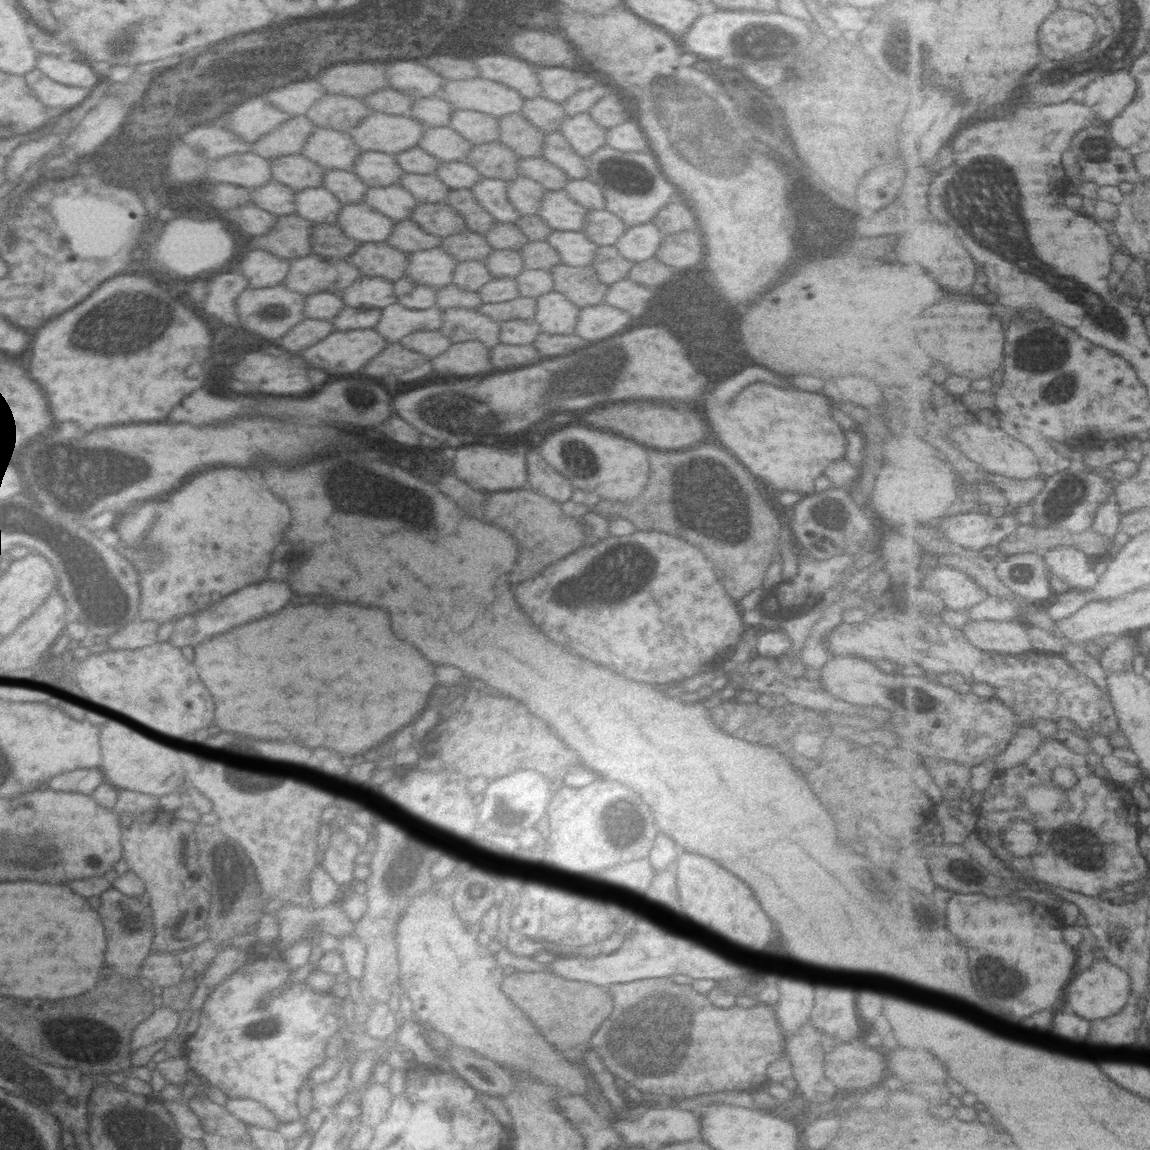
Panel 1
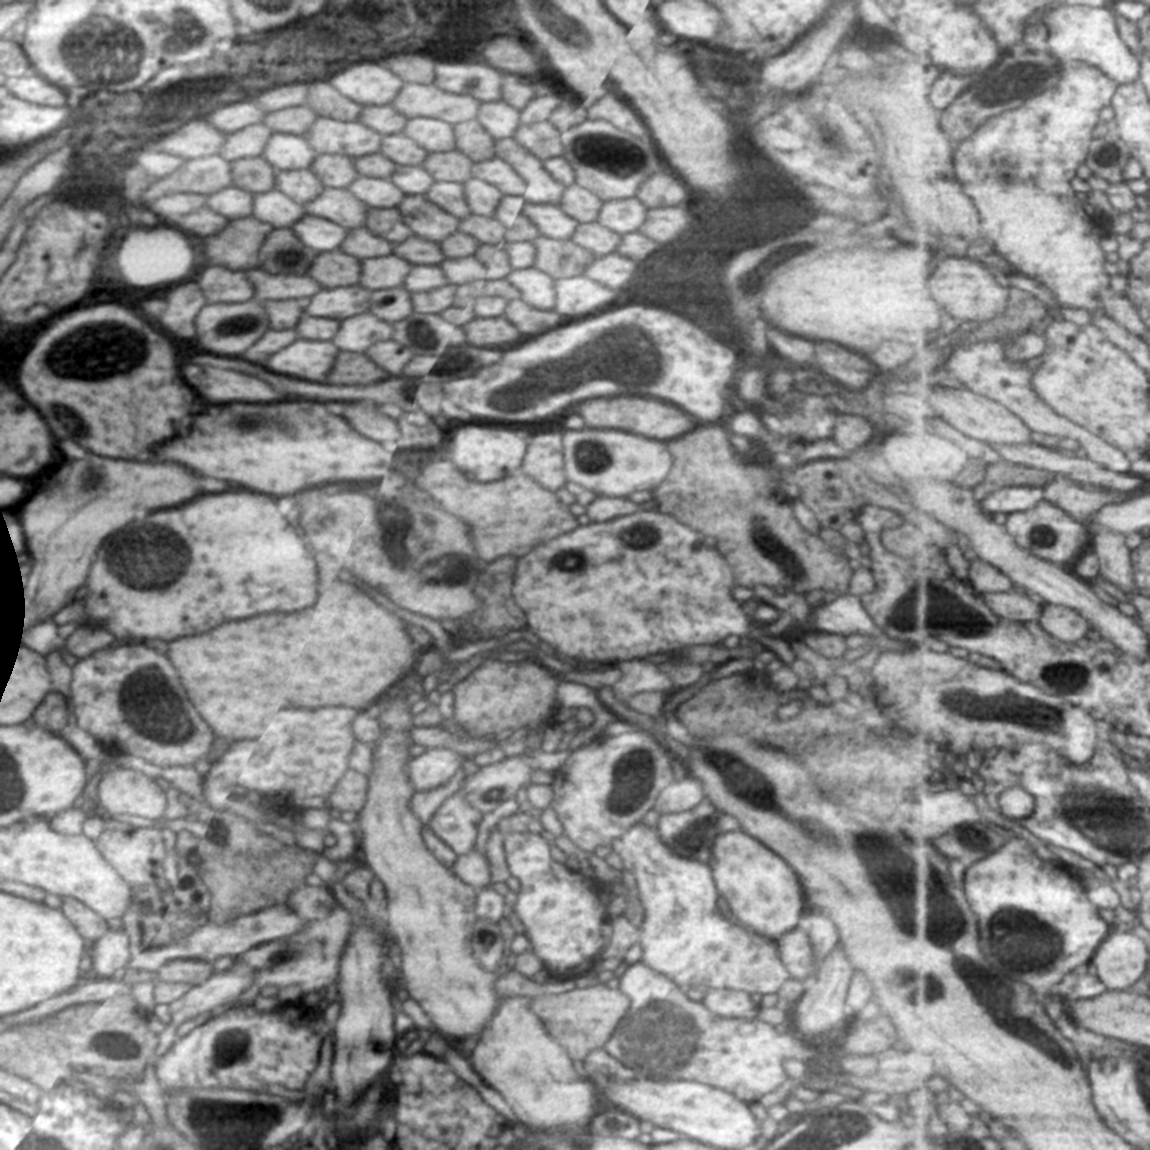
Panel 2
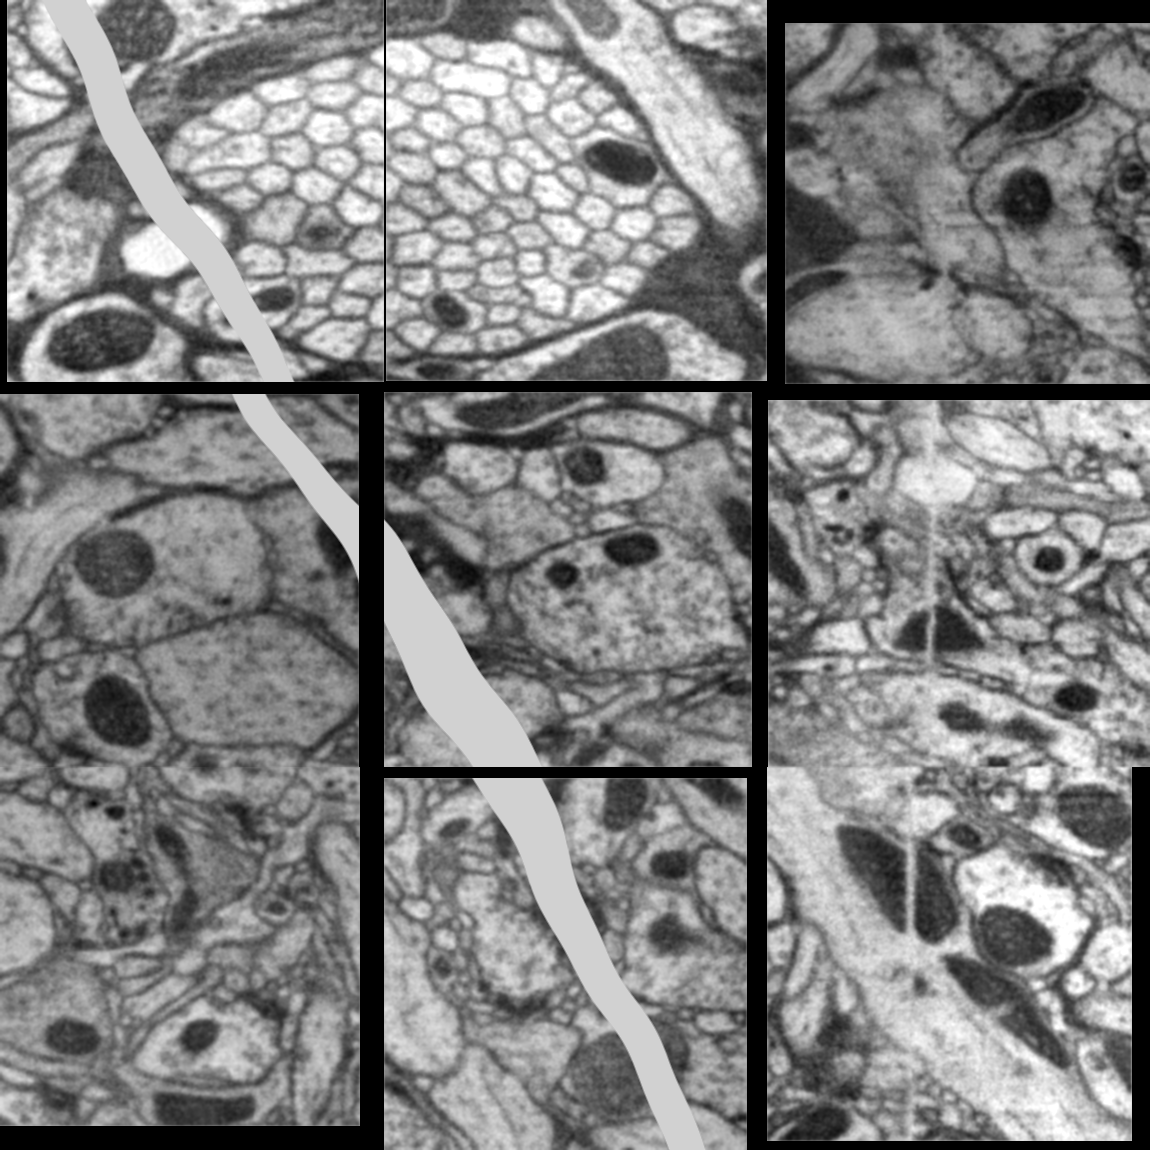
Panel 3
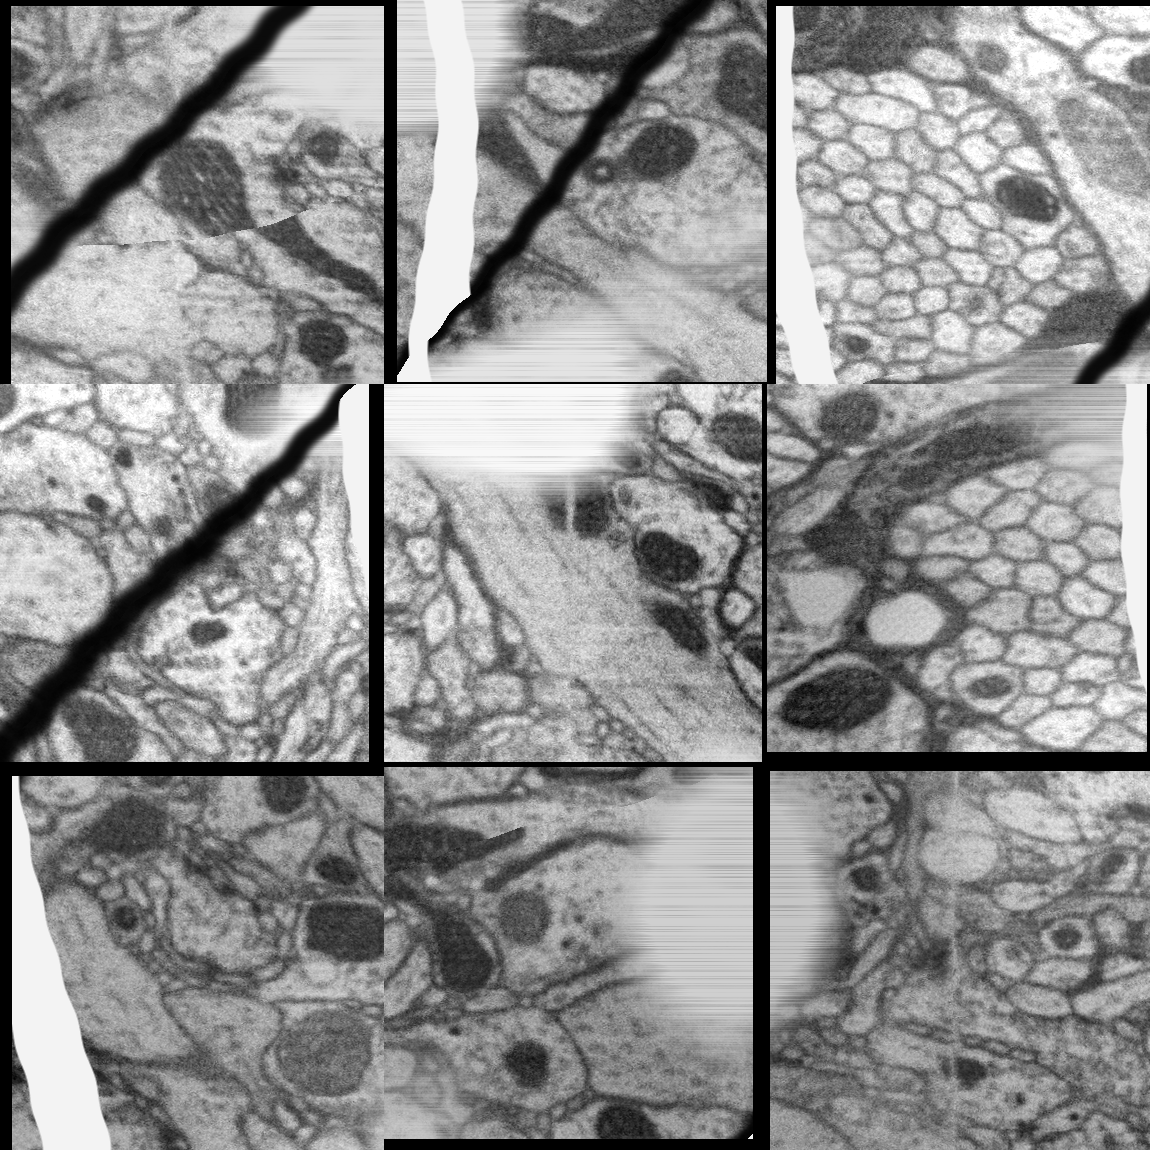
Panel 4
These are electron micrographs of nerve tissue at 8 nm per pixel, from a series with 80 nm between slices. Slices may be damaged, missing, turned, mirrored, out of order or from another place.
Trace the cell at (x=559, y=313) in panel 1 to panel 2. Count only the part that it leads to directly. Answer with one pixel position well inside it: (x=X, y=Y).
(x=535, y=288)

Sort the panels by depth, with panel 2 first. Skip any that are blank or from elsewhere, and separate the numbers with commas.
2, 3, 4, 1

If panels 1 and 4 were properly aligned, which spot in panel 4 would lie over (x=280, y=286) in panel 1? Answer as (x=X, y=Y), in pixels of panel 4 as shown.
(x=1006, y=661)

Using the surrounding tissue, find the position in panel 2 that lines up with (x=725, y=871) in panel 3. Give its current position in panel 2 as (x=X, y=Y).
(x=739, y=853)

